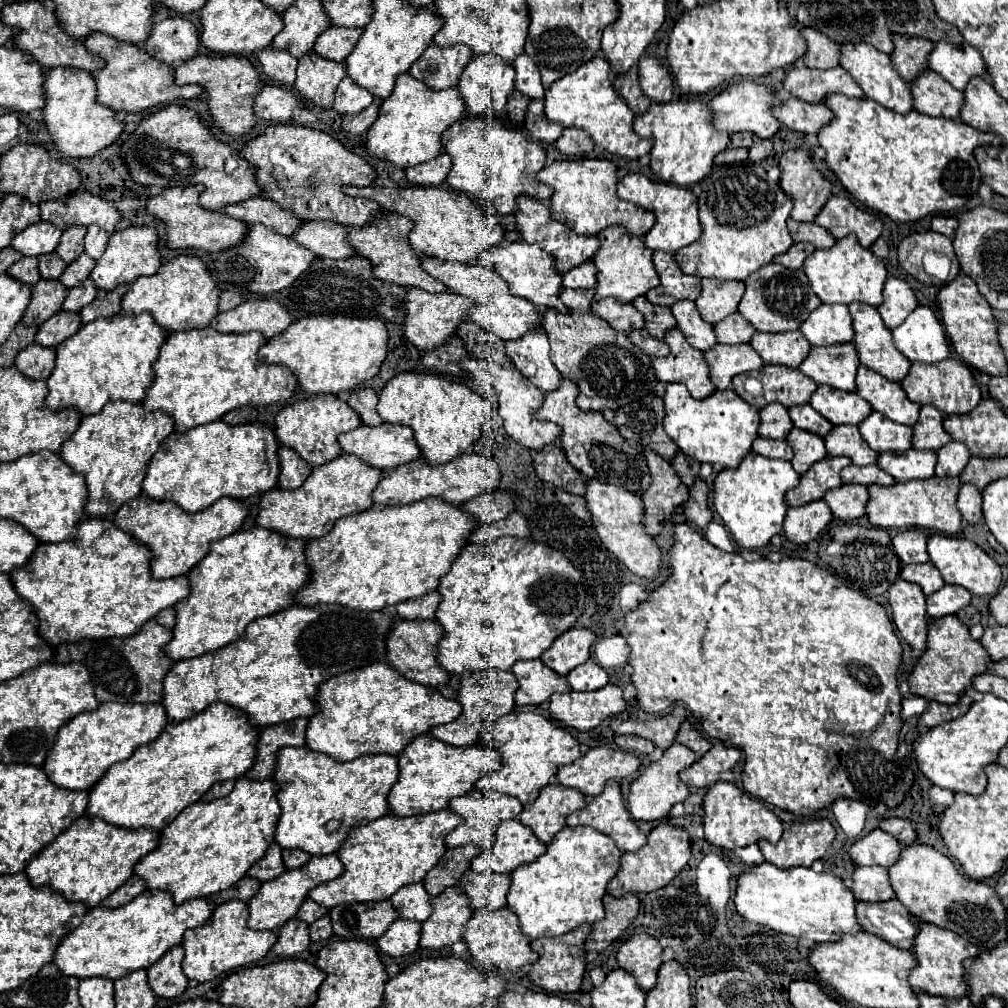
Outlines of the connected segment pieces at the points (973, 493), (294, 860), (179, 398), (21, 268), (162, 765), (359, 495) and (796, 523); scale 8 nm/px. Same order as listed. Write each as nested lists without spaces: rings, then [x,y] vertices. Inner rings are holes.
[[[962,484],[958,492],[958,510],[968,524],[978,524],[982,518],[982,494],[972,484]]]
[[[286,848],[286,850],[282,850],[282,860],[284,860],[286,868],[302,868],[310,860],[310,854],[304,850]]]
[[[212,328],[204,330],[186,330],[168,334],[166,342],[160,346],[160,356],[152,364],[154,378],[146,388],[146,396],[142,398],[142,406],[146,412],[162,410],[174,418],[176,432],[186,432],[194,426],[220,420],[226,412],[242,408],[242,406],[266,406],[288,400],[296,390],[296,380],[282,366],[266,366],[256,358],[256,352],[264,346],[264,336],[260,332],[252,334],[220,334]]]
[[[22,258],[22,260],[18,260],[16,264],[12,264],[12,266],[8,268],[8,274],[10,274],[14,280],[32,286],[32,284],[36,284],[36,282],[40,280],[38,260],[36,260],[36,258]]]
[[[220,702],[210,704],[204,712],[180,724],[168,724],[168,730],[162,730],[156,740],[138,748],[138,752],[134,752],[130,760],[114,764],[114,768],[110,768],[110,772],[106,772],[106,776],[102,776],[98,784],[94,784],[88,794],[86,816],[98,816],[108,824],[128,830],[150,828],[154,832],[160,832],[186,806],[198,802],[212,784],[222,780],[236,780],[242,776],[242,772],[246,772],[246,768],[250,768],[250,760],[254,760],[254,732],[256,728],[248,724],[248,716],[244,712]]]
[[[340,454],[338,458],[316,466],[308,480],[296,488],[296,490],[282,490],[274,488],[266,492],[260,498],[258,504],[258,514],[256,514],[256,526],[278,532],[280,536],[290,536],[290,538],[302,538],[302,540],[312,540],[320,538],[330,528],[338,518],[368,510],[372,506],[372,490],[380,482],[382,472],[378,468],[366,466],[360,462],[360,458],[352,454]]]
[[[824,500],[810,502],[806,506],[788,508],[784,518],[784,536],[794,544],[808,544],[818,538],[818,534],[832,520],[832,512]]]

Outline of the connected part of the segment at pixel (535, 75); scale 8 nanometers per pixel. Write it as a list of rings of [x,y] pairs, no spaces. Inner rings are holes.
[[[520,54],[520,56],[516,56],[512,66],[516,70],[516,80],[514,80],[516,90],[532,100],[542,100],[544,88],[542,88],[540,72],[538,72],[534,60],[530,60],[530,56],[526,56],[526,54]]]

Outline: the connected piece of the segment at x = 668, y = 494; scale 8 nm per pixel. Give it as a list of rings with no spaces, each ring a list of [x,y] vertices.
[[[642,448],[642,456],[652,476],[652,484],[640,494],[644,504],[642,524],[644,532],[652,536],[658,534],[658,524],[664,520],[664,516],[672,514],[676,506],[688,500],[688,486],[680,482],[670,462],[652,452],[650,448]]]

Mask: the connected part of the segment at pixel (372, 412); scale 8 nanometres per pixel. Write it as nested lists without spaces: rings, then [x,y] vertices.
[[[372,388],[352,390],[348,400],[346,400],[346,404],[360,416],[362,424],[366,424],[366,426],[382,424],[382,418],[376,412],[376,402],[378,402],[378,396]]]

